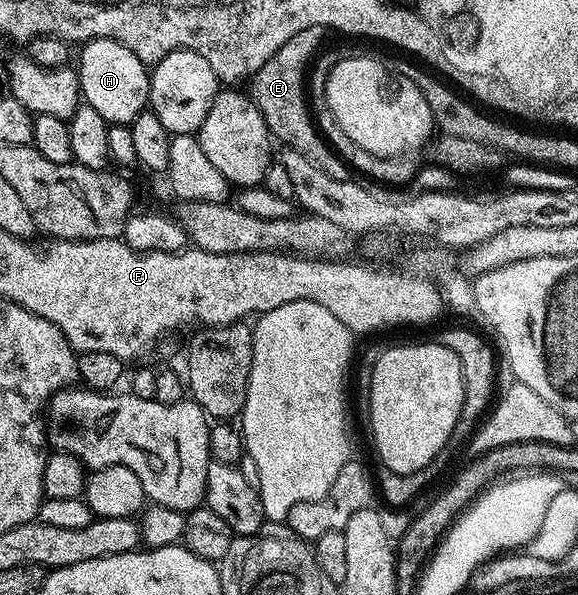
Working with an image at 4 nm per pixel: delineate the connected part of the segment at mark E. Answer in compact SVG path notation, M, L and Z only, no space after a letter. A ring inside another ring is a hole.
M312 26L303 28L303 32L290 34L286 42L281 43L279 52L259 68L251 79L251 97L259 108L263 120L267 124L270 135L282 143L282 147L297 150L307 156L316 166L323 168L327 176L334 180L350 180L351 170L344 158L325 141L320 130L315 125L311 107L307 101L307 73L305 69L313 58L313 53L321 46L321 37L327 34L326 27Z

